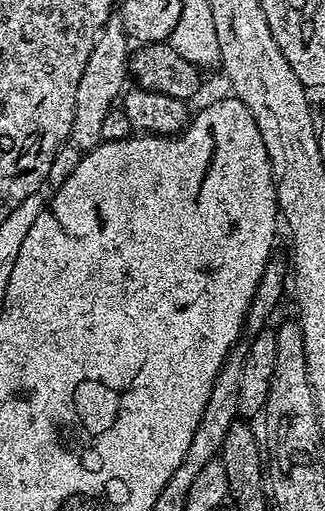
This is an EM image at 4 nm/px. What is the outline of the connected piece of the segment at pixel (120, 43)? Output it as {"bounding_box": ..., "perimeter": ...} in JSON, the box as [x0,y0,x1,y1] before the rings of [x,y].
{"bounding_box":[69,17,130,150],"perimeter":[[[120,17],[110,18],[109,24],[95,40],[95,48],[91,48],[91,60],[87,60],[87,68],[83,68],[83,76],[79,76],[79,89],[75,91],[75,116],[73,127],[69,133],[72,145],[80,150],[93,150],[103,140],[103,119],[107,112],[115,109],[113,102],[122,97],[126,89],[129,73],[130,39],[125,37],[121,28]]]}

